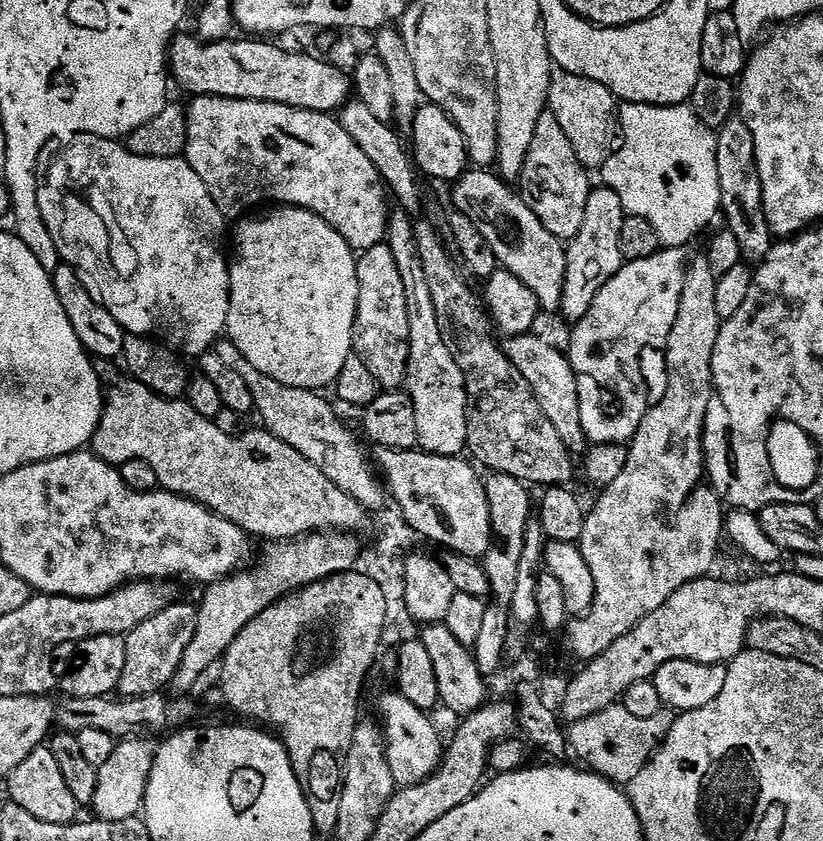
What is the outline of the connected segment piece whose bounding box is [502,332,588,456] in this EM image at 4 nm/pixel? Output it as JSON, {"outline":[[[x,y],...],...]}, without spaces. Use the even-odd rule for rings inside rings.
{"outline":[[[531,332],[526,335],[507,337],[502,351],[513,367],[528,382],[539,409],[549,419],[562,442],[567,446],[569,455],[582,454],[588,447],[588,439],[582,430],[581,408],[578,406],[576,375],[567,355]]]}

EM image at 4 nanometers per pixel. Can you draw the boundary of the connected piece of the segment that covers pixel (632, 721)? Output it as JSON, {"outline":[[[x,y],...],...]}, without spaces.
{"outline":[[[613,706],[585,720],[569,723],[566,728],[568,747],[571,755],[581,760],[577,760],[581,765],[617,786],[626,786],[648,765],[654,755],[657,740],[652,733],[652,725],[651,719],[638,718],[624,706]]]}

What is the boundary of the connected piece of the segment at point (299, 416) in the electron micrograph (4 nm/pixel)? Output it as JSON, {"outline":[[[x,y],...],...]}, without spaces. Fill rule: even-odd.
{"outline":[[[272,384],[272,392],[259,393],[258,413],[264,419],[263,427],[278,437],[286,446],[298,450],[334,486],[354,498],[365,510],[385,507],[386,488],[381,477],[368,465],[368,456],[356,436],[336,417],[336,412],[323,400],[319,391],[310,388],[291,388],[285,384]]]}

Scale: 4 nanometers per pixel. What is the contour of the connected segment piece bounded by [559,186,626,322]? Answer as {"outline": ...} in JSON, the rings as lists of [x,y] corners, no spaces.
{"outline":[[[603,186],[593,187],[586,202],[586,214],[578,234],[567,245],[568,265],[559,311],[569,322],[583,318],[598,290],[624,267],[626,261],[620,249],[620,235],[626,213],[618,194]]]}

